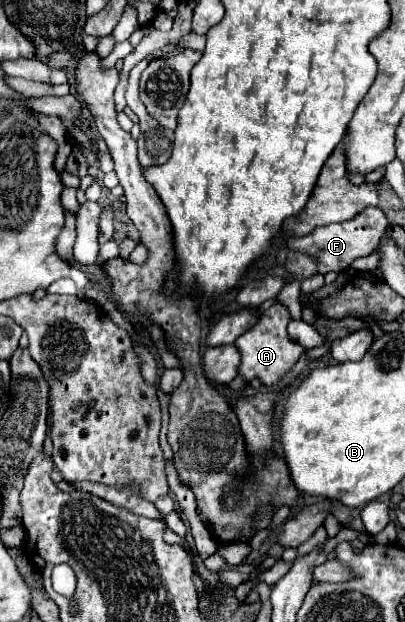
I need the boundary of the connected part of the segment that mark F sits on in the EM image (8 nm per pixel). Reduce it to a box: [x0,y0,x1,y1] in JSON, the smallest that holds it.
[290,206,388,274]

